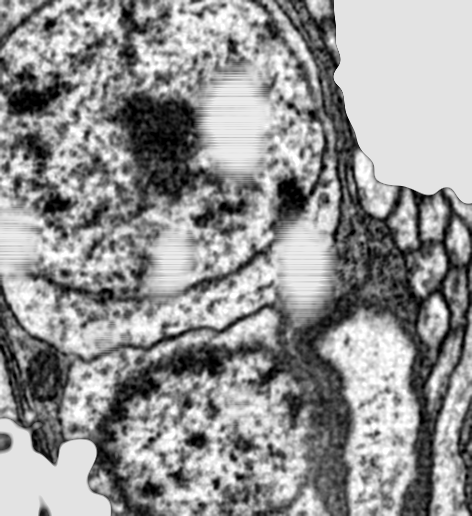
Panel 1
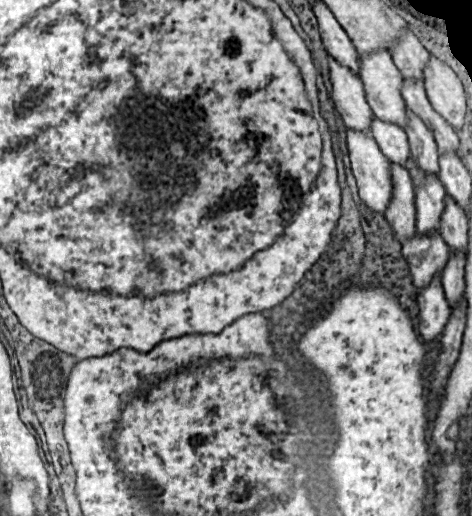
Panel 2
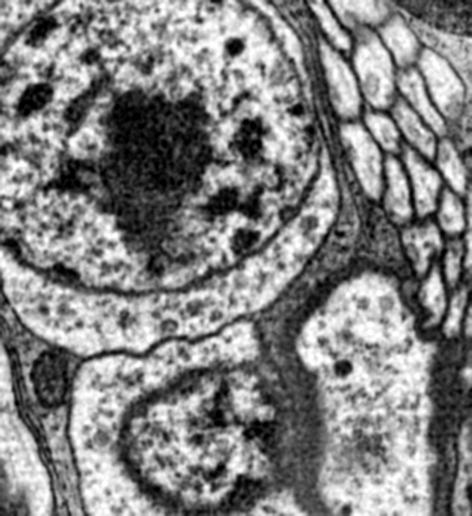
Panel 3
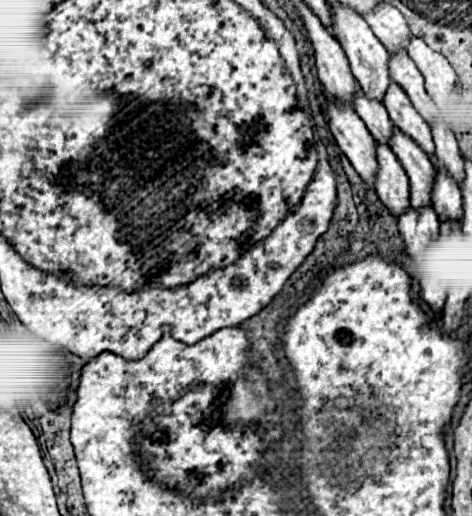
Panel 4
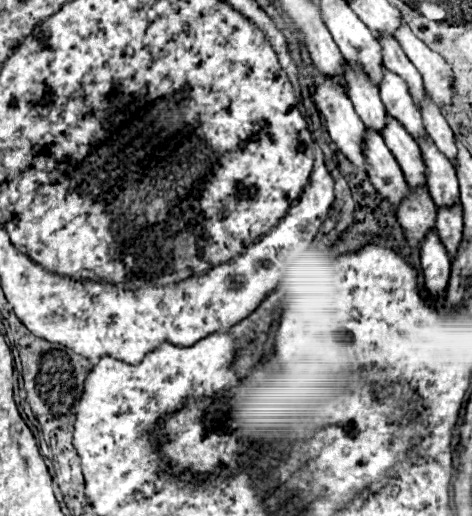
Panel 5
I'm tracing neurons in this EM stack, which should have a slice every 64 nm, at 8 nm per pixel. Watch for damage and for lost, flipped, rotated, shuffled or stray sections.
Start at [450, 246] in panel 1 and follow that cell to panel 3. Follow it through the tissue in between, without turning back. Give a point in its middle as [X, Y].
[451, 217]

